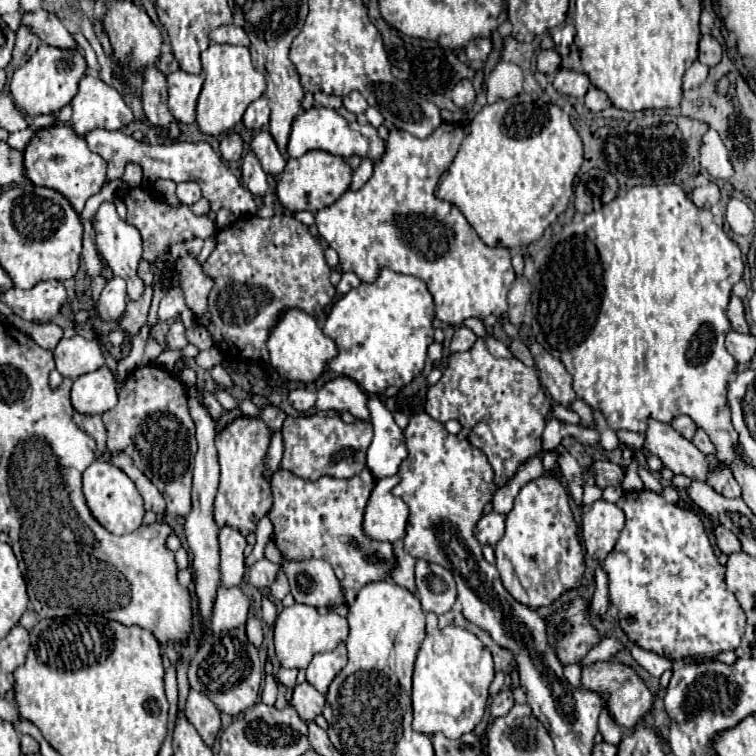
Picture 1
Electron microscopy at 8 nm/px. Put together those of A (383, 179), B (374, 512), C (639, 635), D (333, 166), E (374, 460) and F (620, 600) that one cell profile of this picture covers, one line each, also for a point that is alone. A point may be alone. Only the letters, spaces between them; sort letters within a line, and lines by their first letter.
A
B
C F
D
E

